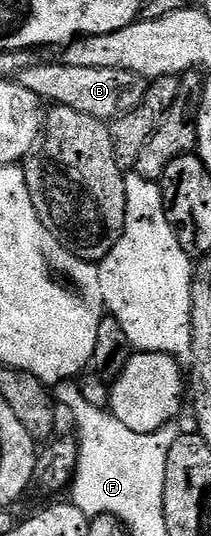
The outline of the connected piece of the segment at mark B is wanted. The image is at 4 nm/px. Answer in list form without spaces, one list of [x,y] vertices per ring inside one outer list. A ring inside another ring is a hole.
[[[41,60],[34,68],[21,72],[18,81],[22,88],[34,92],[41,103],[74,108],[74,112],[101,120],[115,119],[121,112],[129,112],[142,105],[149,87],[149,83],[134,72],[114,68],[74,68],[63,60]]]

